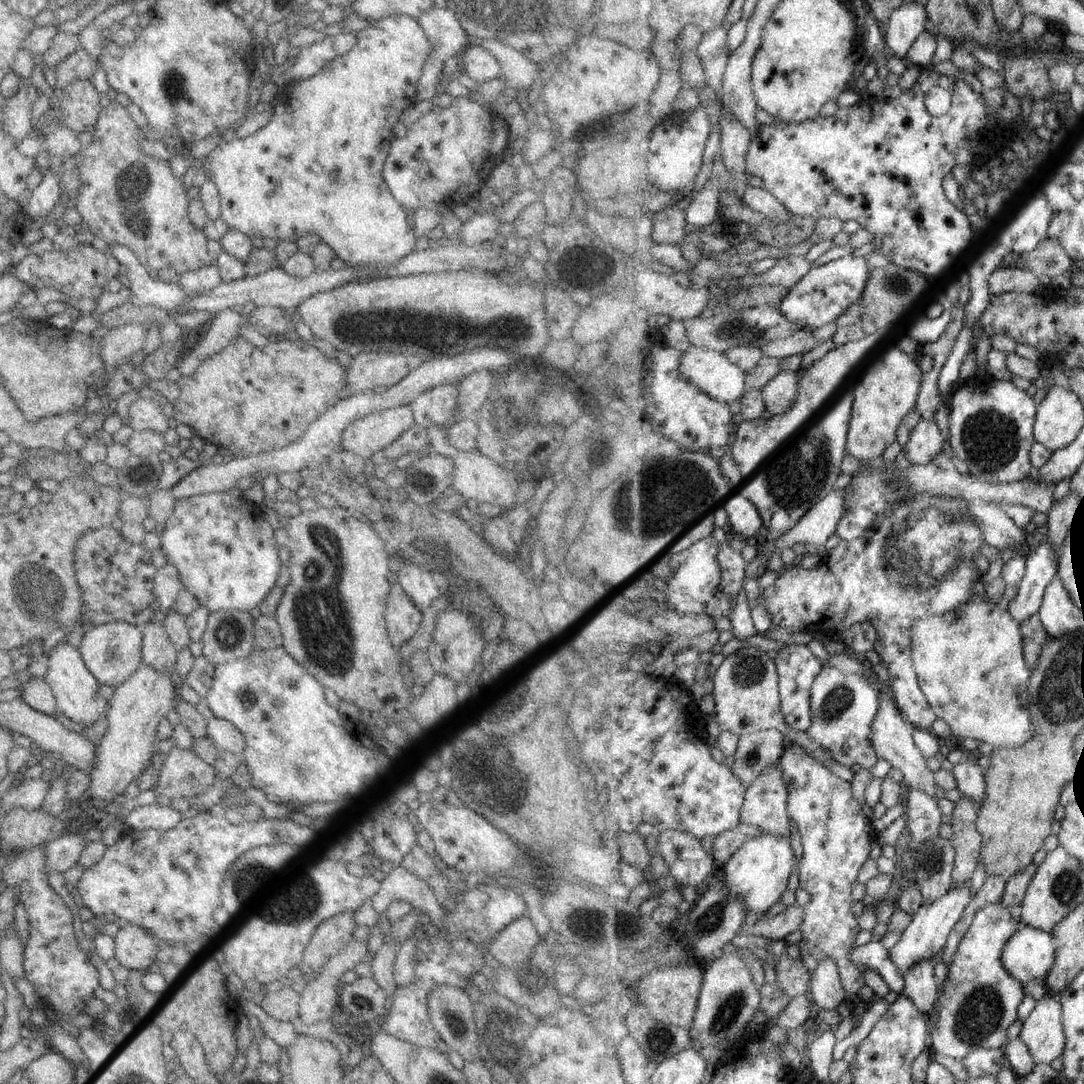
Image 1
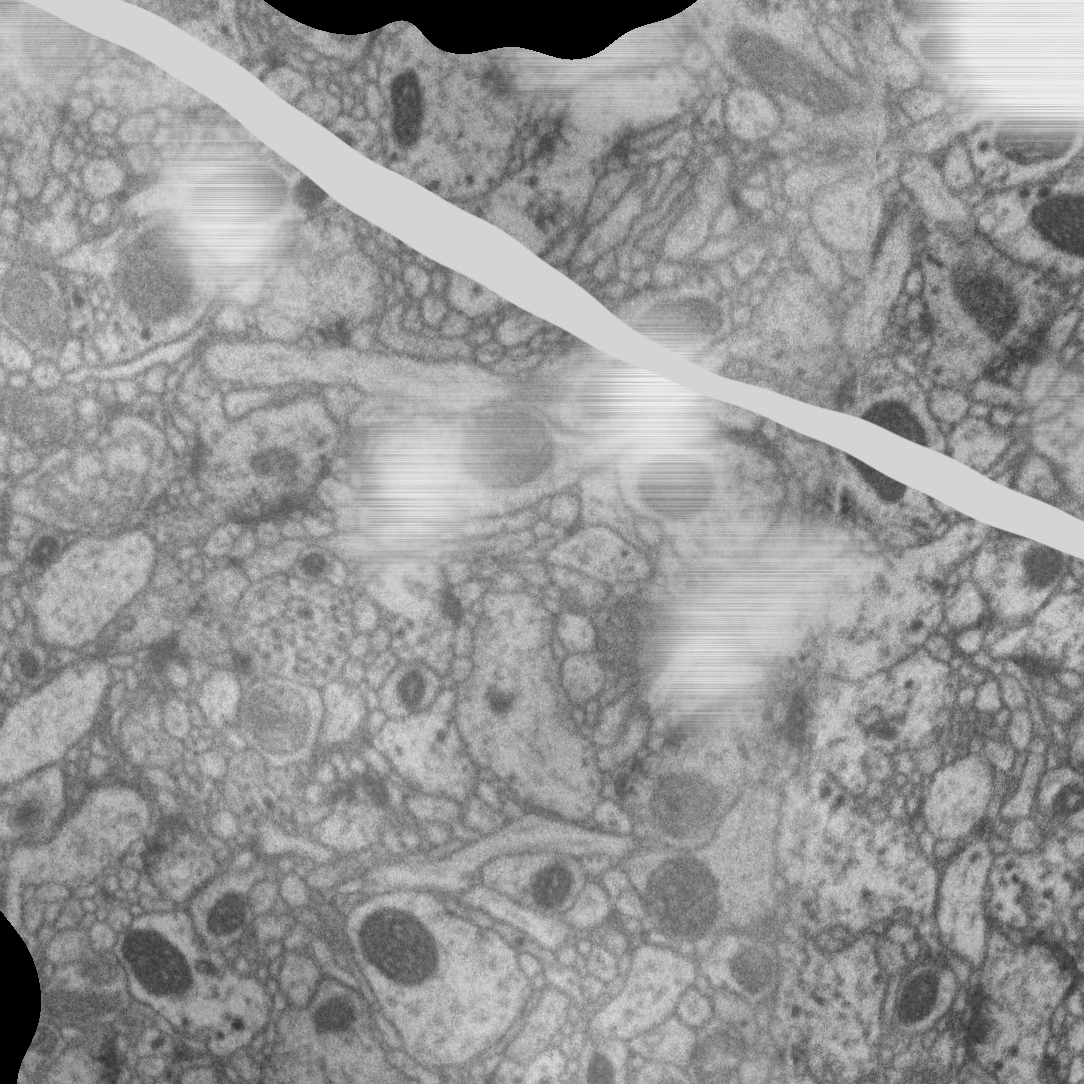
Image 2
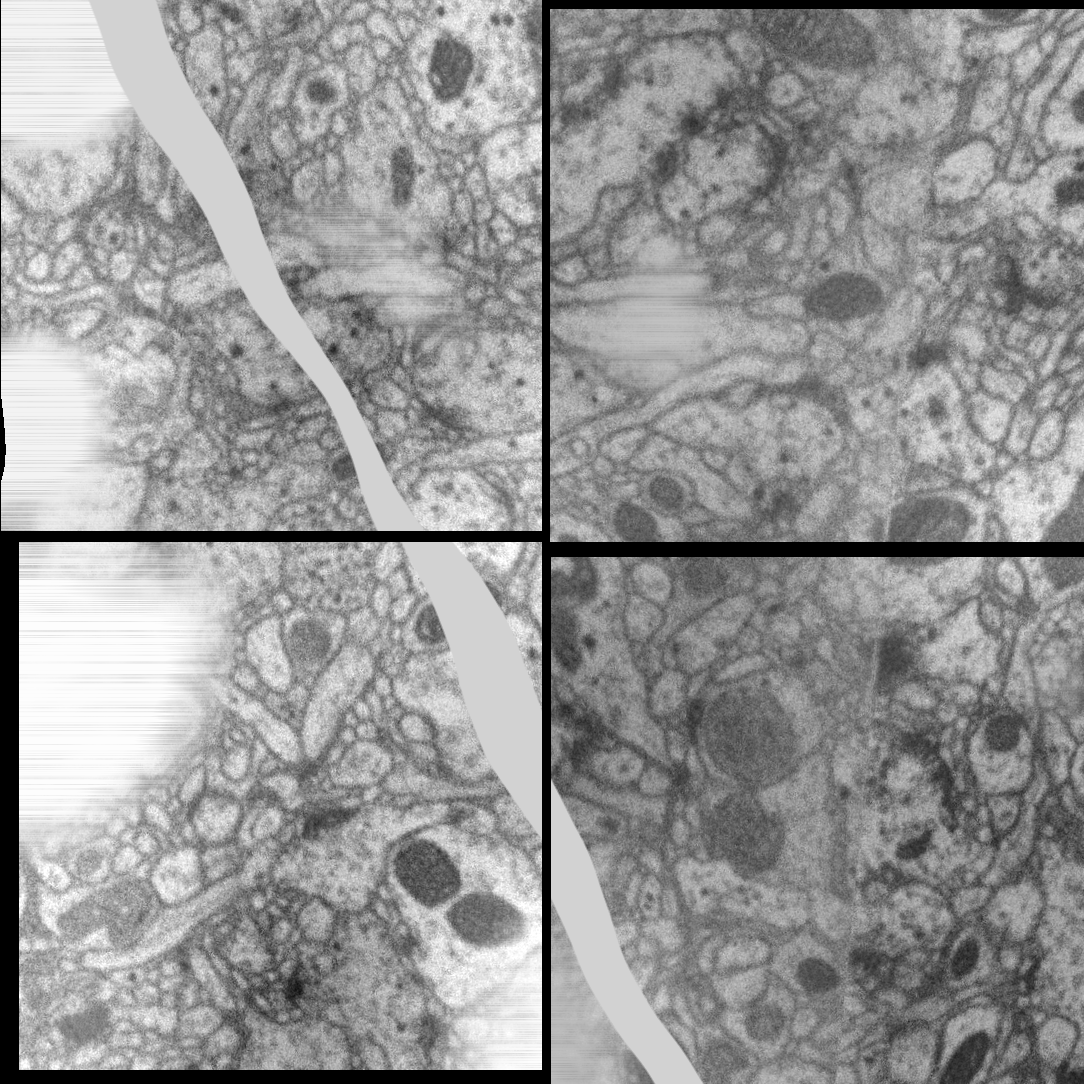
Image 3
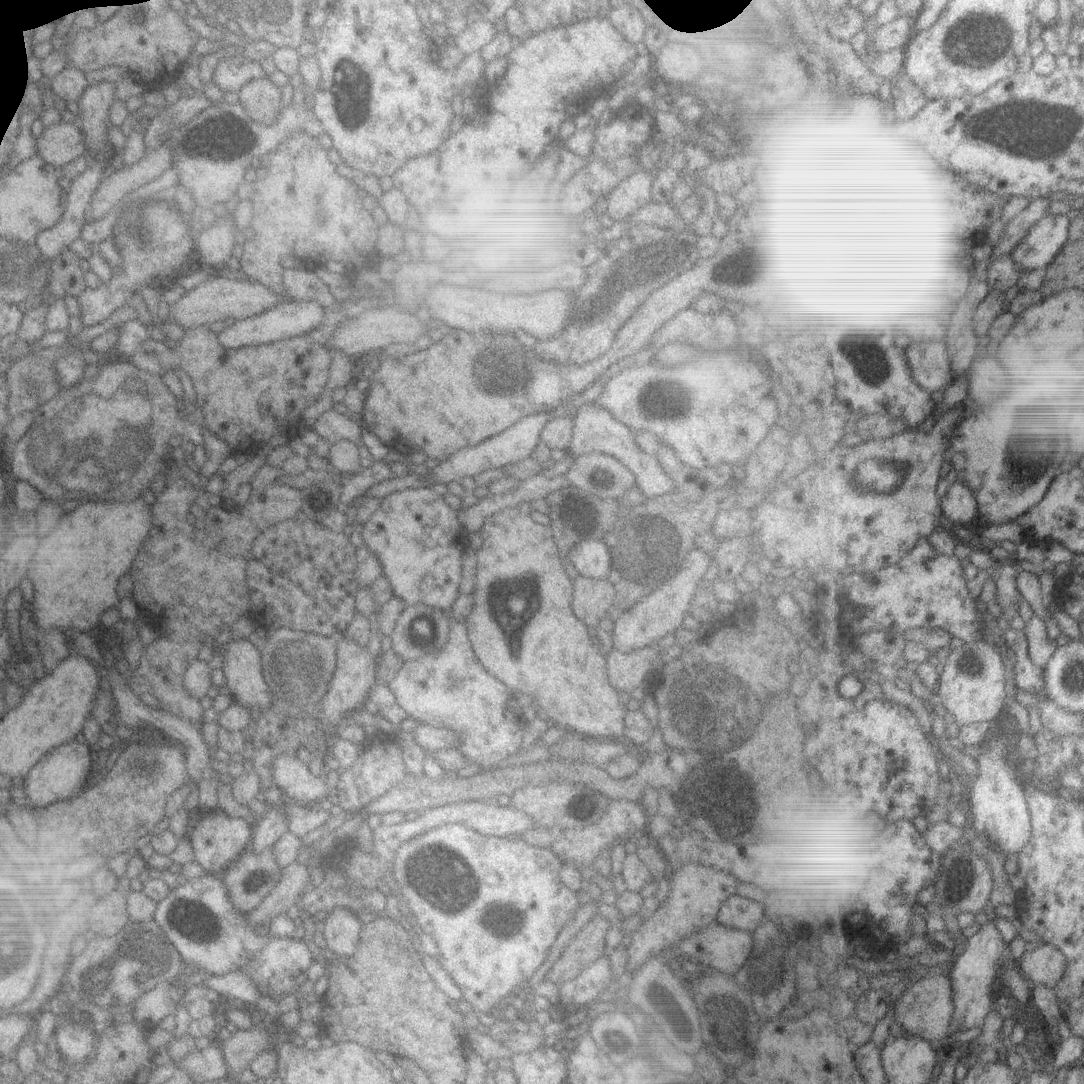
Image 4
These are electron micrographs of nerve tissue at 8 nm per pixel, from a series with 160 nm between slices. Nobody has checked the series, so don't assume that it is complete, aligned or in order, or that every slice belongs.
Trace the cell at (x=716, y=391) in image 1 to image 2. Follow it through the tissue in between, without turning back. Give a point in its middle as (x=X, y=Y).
(x=974, y=445)

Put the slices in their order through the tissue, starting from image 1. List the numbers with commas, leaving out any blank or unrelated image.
1, 3, 4, 2

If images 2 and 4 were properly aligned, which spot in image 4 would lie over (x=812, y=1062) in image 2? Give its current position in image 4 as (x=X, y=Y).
(x=863, y=941)

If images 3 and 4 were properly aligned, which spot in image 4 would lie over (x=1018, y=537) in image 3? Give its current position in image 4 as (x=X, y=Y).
(x=961, y=480)

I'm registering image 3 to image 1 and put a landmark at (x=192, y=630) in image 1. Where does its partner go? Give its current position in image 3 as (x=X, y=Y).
(x=397, y=621)

